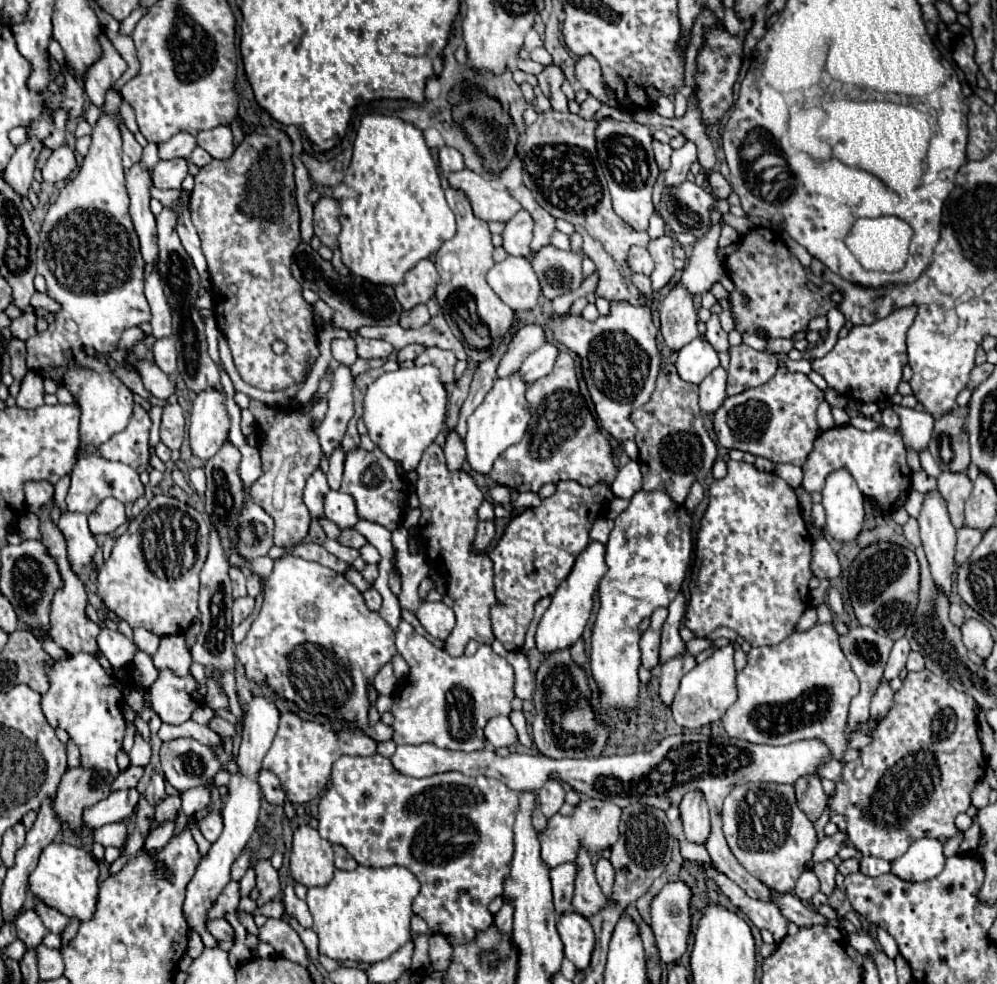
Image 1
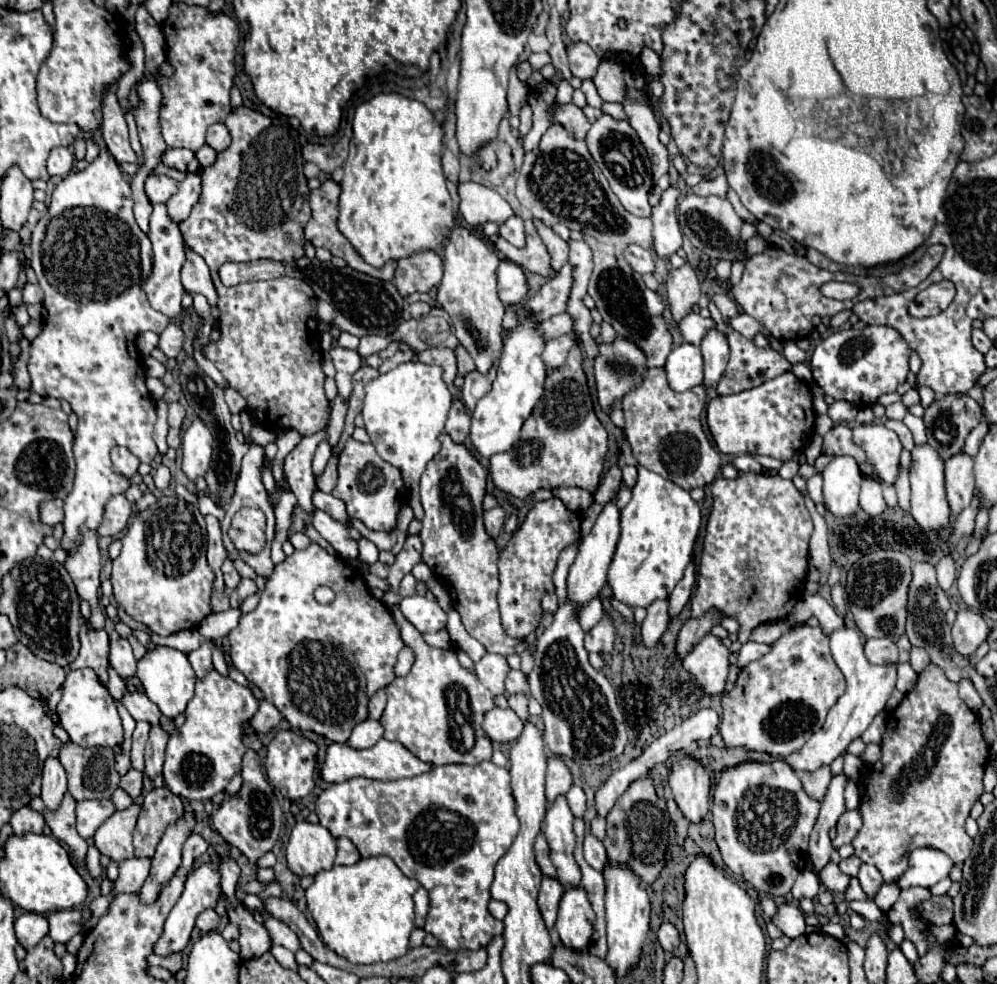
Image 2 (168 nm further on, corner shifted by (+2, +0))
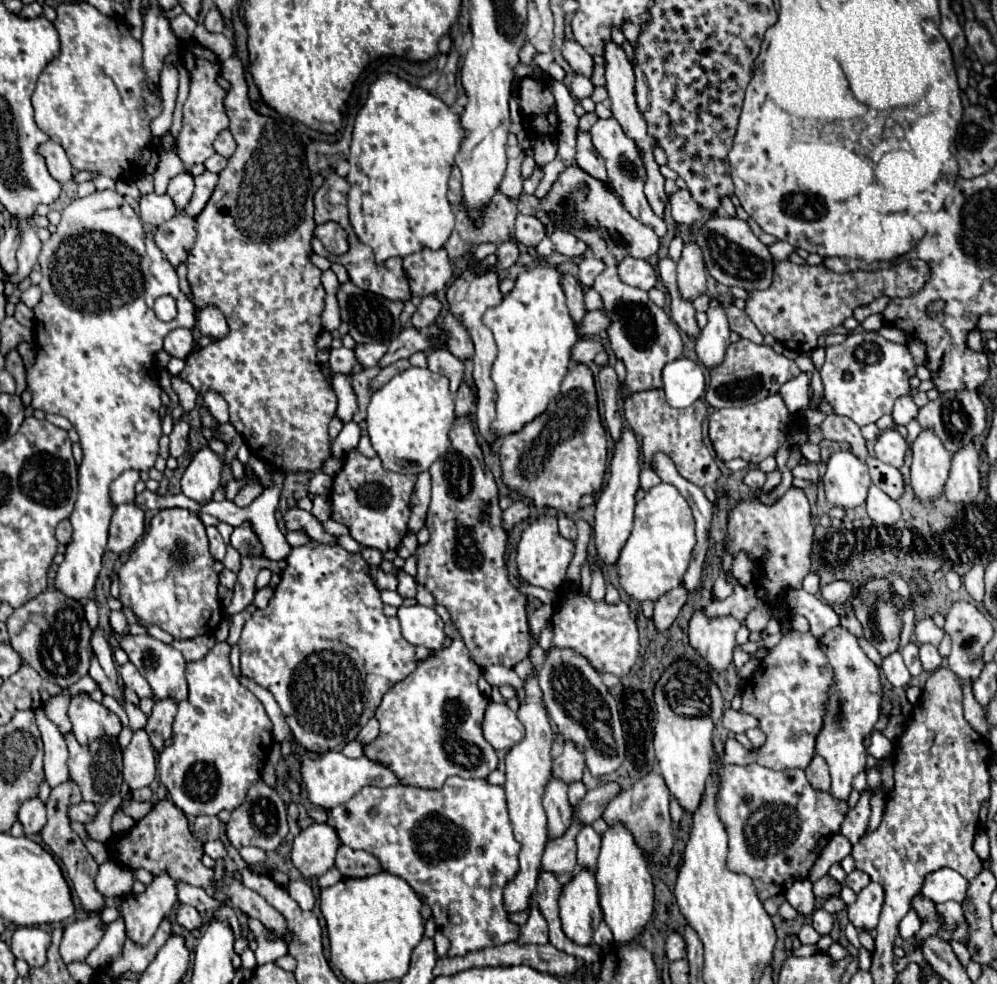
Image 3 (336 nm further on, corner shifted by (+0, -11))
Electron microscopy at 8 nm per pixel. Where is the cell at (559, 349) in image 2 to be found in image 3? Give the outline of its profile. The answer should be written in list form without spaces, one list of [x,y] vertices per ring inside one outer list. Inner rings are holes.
[[[580,338],[580,340],[572,346],[572,350],[570,350],[570,358],[572,358],[574,362],[590,364],[598,352],[602,352],[602,344],[600,344],[598,340]]]

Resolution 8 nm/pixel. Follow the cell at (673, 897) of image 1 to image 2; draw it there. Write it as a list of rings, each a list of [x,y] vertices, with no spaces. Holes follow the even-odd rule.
[[[664,923],[660,927],[660,931],[658,931],[658,943],[662,945],[664,951],[674,951],[678,947],[680,939],[678,939],[678,931],[676,931],[676,927],[672,923]]]

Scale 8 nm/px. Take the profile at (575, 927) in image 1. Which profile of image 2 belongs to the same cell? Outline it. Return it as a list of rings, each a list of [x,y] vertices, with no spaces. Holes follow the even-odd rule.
[[[584,887],[566,889],[560,901],[558,921],[556,921],[556,929],[560,933],[562,943],[576,951],[586,949],[592,937],[594,919],[596,915],[592,911]]]

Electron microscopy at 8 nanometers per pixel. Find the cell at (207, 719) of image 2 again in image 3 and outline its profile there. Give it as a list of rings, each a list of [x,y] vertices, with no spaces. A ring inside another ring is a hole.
[[[216,642],[216,646],[208,652],[208,656],[204,656],[200,662],[188,662],[186,664],[186,680],[188,680],[190,694],[188,694],[188,700],[184,700],[182,704],[178,704],[178,714],[174,718],[174,742],[168,748],[164,748],[160,752],[160,756],[158,756],[158,774],[160,774],[162,784],[168,788],[168,794],[172,798],[172,802],[180,810],[184,810],[184,814],[190,814],[190,816],[218,814],[220,810],[230,810],[232,812],[234,808],[238,808],[238,804],[242,804],[242,800],[246,798],[246,792],[248,792],[250,784],[254,784],[254,780],[260,778],[262,766],[264,766],[264,762],[268,758],[268,752],[272,748],[272,742],[274,742],[274,738],[272,738],[272,722],[270,722],[270,718],[268,718],[262,702],[232,676],[232,668],[230,668],[230,658],[228,656],[230,656],[230,646],[226,642],[222,642],[222,644]]]

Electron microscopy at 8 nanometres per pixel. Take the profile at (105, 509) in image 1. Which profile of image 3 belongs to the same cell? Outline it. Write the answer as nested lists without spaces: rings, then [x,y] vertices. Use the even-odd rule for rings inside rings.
[[[120,504],[110,522],[108,548],[116,554],[130,550],[144,534],[144,512],[136,504]]]

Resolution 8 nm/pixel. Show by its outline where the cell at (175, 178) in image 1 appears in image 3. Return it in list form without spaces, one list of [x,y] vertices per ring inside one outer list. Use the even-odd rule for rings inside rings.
[[[146,194],[140,198],[140,218],[144,224],[150,226],[158,226],[166,220],[170,220],[170,216],[176,214],[176,206],[174,200],[168,194]]]

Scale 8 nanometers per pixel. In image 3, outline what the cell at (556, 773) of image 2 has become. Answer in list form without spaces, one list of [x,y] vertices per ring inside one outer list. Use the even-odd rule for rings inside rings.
[[[566,742],[564,744],[564,752],[554,760],[554,766],[552,766],[552,776],[566,782],[566,784],[572,784],[572,782],[580,782],[582,780],[582,772],[584,772],[584,756],[576,750],[574,744]]]

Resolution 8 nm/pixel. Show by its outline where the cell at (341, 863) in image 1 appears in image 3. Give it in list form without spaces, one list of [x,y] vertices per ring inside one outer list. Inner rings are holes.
[[[348,846],[338,848],[336,868],[344,878],[364,878],[382,870],[374,856],[364,850],[352,850]]]

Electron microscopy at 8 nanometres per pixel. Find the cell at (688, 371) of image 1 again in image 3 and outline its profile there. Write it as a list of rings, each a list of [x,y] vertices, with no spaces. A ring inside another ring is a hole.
[[[688,358],[672,360],[662,370],[666,402],[674,408],[688,408],[704,396],[706,380],[698,362]]]

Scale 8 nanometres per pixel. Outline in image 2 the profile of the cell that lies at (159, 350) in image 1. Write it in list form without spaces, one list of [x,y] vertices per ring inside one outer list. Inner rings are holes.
[[[170,323],[160,333],[158,349],[162,349],[166,357],[176,357],[182,351],[182,343],[184,343],[184,331],[182,331],[182,327],[176,325],[176,323]]]

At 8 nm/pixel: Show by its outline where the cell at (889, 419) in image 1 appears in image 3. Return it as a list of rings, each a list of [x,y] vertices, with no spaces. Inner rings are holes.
[[[902,396],[902,398],[898,398],[898,400],[894,402],[892,418],[894,418],[896,424],[906,426],[906,424],[916,416],[916,414],[918,414],[918,408],[916,408],[916,404],[912,402],[910,396]]]

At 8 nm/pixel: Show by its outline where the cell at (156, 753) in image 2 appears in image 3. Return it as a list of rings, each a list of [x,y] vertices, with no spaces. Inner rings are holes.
[[[160,700],[154,704],[154,710],[144,730],[148,732],[150,742],[156,752],[164,750],[164,742],[172,736],[172,722],[174,722],[176,710],[178,706],[174,704],[174,700]]]

